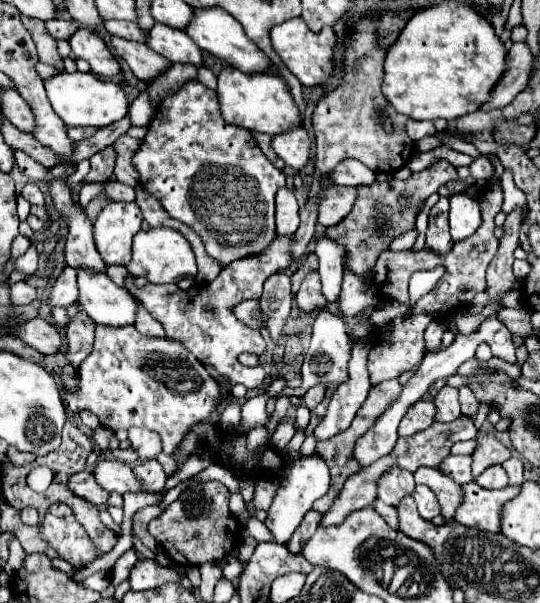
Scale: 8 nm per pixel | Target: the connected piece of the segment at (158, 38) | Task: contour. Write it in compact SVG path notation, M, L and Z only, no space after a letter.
M155 22L155 26L149 30L147 46L173 62L193 64L195 68L205 64L201 48L197 48L197 44L185 32L169 28L161 22Z

